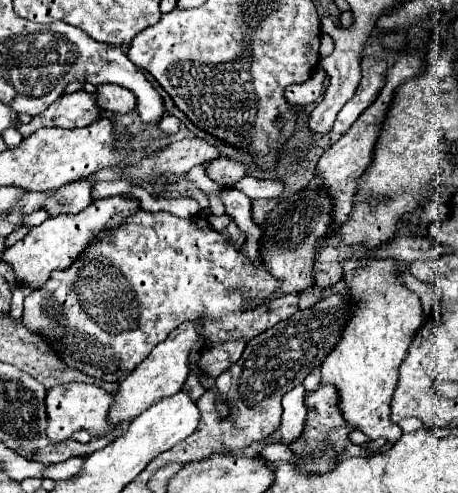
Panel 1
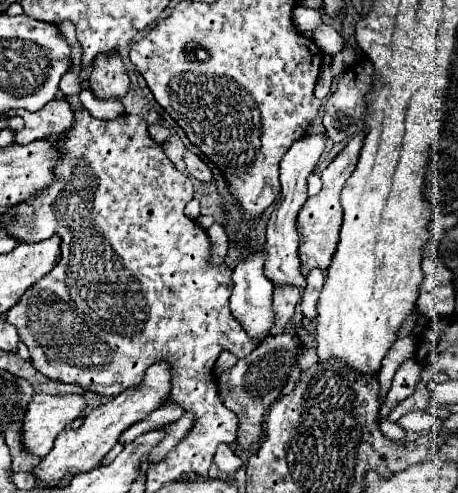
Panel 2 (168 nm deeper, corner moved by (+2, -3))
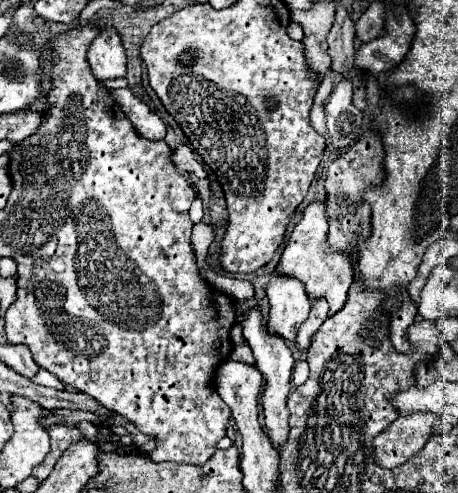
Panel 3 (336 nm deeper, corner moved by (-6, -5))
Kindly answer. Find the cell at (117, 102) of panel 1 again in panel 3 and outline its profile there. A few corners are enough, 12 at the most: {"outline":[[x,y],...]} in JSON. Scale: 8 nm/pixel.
{"outline":[[116,30],[88,50],[96,80],[126,78],[126,50]]}

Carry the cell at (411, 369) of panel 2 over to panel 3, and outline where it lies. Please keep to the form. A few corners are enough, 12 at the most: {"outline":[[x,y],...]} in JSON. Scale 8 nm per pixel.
{"outline":[[436,414],[398,416],[374,440],[376,462],[396,468],[430,436]]}

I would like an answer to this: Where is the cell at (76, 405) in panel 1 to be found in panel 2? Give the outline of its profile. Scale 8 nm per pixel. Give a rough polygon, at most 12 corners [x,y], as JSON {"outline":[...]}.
{"outline":[[34,394],[22,446],[44,458],[86,408],[82,396]]}

